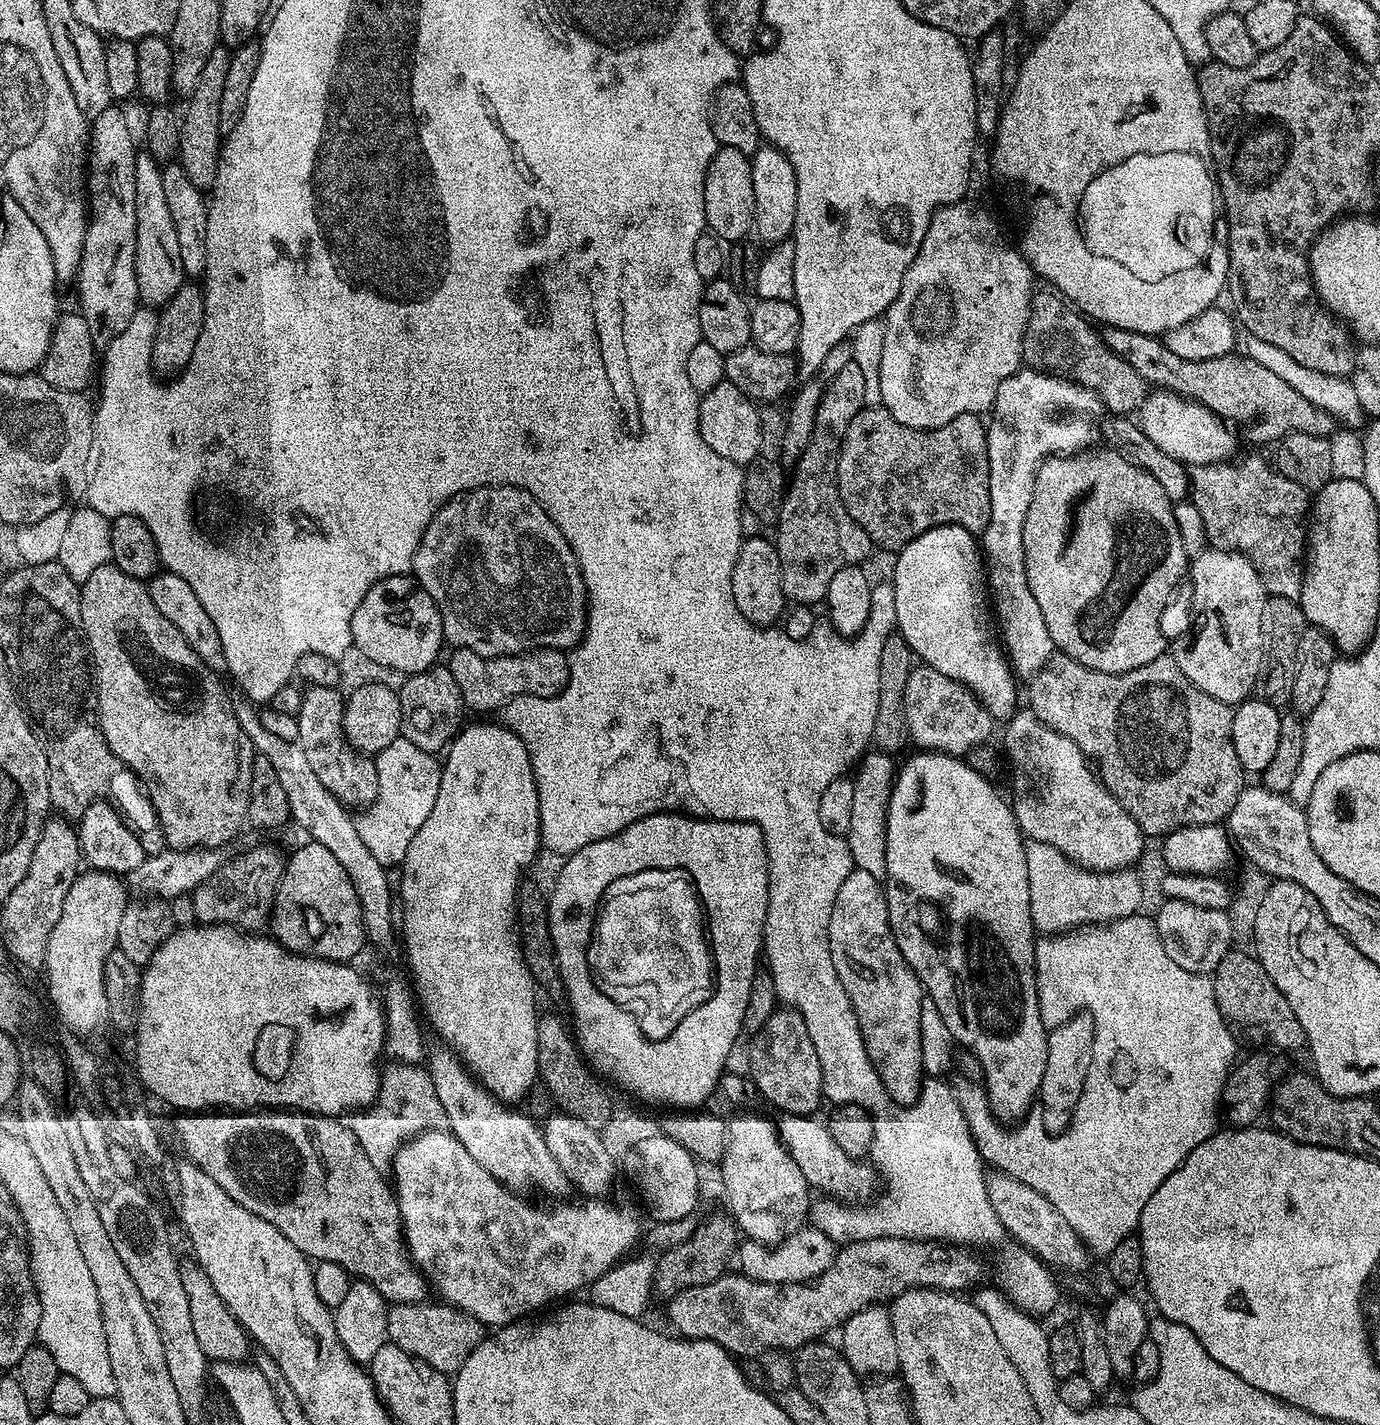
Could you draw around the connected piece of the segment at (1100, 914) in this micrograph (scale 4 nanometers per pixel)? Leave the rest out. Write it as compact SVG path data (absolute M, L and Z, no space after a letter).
M1028 840L1024 845L1024 853L1026 854L1026 874L1030 878L1030 914L1033 929L1037 933L1060 932L1063 928L1084 924L1081 928L1074 929L1073 932L1060 932L1057 936L1044 936L1036 940L1036 993L1045 1028L1051 1030L1062 1026L1070 1018L1074 1018L1079 1012L1085 1010L1094 1018L1094 1054L1090 1062L1084 1093L1082 1098L1078 1098L1076 1109L1072 1115L1072 1123L1065 1132L1059 1134L1045 1132L1044 1124L1039 1118L1025 1119L1019 1126L1013 1127L1016 1128L1013 1132L1007 1132L1004 1129L1007 1127L992 1114L992 1107L988 1105L988 1093L983 1083L967 1081L966 1078L956 1074L952 1076L950 1085L957 1098L958 1106L961 1107L962 1114L965 1115L966 1122L969 1124L970 1134L973 1136L983 1163L995 1166L999 1171L1018 1178L1020 1182L1026 1182L1026 1186L1038 1190L1038 1194L1042 1194L1047 1200L1054 1202L1054 1210L1058 1210L1058 1214L1062 1214L1062 1218L1066 1218L1066 1222L1070 1222L1070 1226L1076 1231L1078 1238L1083 1240L1089 1253L1096 1255L1097 1252L1100 1258L1104 1258L1114 1250L1114 1246L1118 1246L1118 1242L1122 1242L1122 1238L1133 1235L1139 1229L1142 1210L1146 1206L1146 1202L1150 1202L1154 1190L1158 1190L1158 1186L1162 1186L1162 1182L1166 1182L1166 1178L1170 1178L1170 1174L1174 1174L1174 1170L1188 1157L1190 1150L1194 1150L1194 1146L1206 1142L1206 1138L1210 1138L1218 1131L1216 1115L1221 1115L1224 1086L1228 1083L1228 1077L1238 1060L1238 1055L1236 1056L1238 1041L1232 1031L1228 1029L1228 1024L1218 1010L1211 979L1204 974L1182 970L1182 966L1178 966L1178 962L1174 962L1174 958L1170 958L1170 954L1166 954L1166 946L1158 934L1155 919L1151 915L1132 916L1139 910L1140 903L1144 900L1144 888L1140 885L1139 878L1135 876L1135 871L1097 872L1089 870L1064 856L1054 846L1037 840Z

